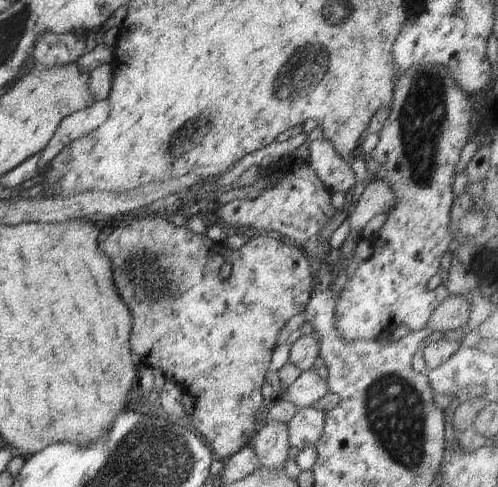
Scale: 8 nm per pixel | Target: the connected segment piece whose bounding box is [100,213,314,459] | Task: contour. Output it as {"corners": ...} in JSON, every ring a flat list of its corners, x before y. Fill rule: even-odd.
{"corners":[[147,214,134,220,134,224,116,228,102,244,100,248,104,254,110,258,112,264,112,278,116,284,116,290,120,292,122,300,126,302,130,314,132,314,132,336,130,336,130,346,132,352,138,354,144,362,144,366,161,370,166,380,174,380,181,390,190,394,193,398,194,411,192,413,192,424,209,446,214,448,214,452,220,458,227,459,234,452,238,452,242,447,246,447,253,433,259,427,258,417,261,414,264,398,262,397,262,384,264,376,269,371,270,359,280,335,280,330,284,328,286,322,292,316,300,314,311,299,312,286,314,285,314,275,311,272,310,262,306,258,301,248,293,247,292,244,279,240,273,234,260,234,257,238,252,237,238,250,222,248,222,245,210,240,205,234,195,233,185,226,176,226,171,221,164,220,158,214],[225,263,232,264,231,273,228,278,222,278,220,267]]}

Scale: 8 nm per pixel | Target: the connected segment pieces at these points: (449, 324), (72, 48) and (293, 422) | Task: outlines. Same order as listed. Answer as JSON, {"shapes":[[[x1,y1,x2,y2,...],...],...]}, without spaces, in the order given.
{"shapes":[[[448,294,434,309,434,314,430,317,427,327,434,331,438,330,438,332,464,328,471,313,470,306,472,304,468,296]],[[71,33,42,34,34,44,33,60,38,67,60,66,76,62,86,51,86,37]],[[313,407,300,409,287,422,289,446,296,450,306,450,310,446,315,446,325,427,325,414]]]}

